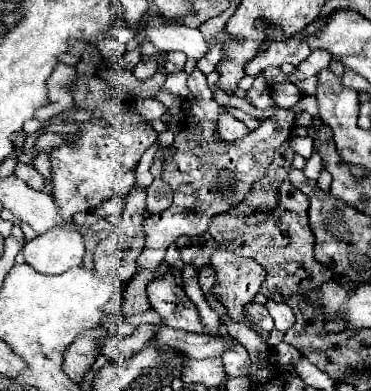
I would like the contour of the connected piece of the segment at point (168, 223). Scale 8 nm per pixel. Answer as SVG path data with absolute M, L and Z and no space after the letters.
M196 67L188 75L188 97L190 111L182 123L180 133L174 137L172 151L162 159L162 181L166 181L174 191L172 205L156 215L150 215L144 221L146 245L142 255L136 259L138 267L154 271L166 255L168 245L172 245L180 235L202 235L208 231L212 217L236 207L252 189L252 185L262 179L274 159L276 149L288 139L296 113L292 109L282 109L272 99L272 89L266 85L264 75L260 73L254 79L254 85L246 91L246 101L256 109L274 109L270 119L260 119L260 125L238 141L224 141L218 137L218 117L226 113L228 107L216 103L206 75Z

